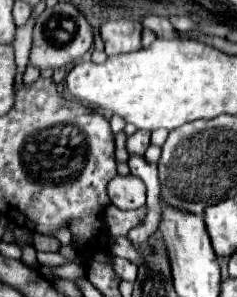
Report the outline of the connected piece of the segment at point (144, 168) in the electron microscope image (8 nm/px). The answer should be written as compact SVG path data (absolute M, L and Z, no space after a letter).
M130 157L128 161L130 173L140 177L148 189L148 195L160 195L160 183L158 183L158 169L156 165L148 163L144 157Z

